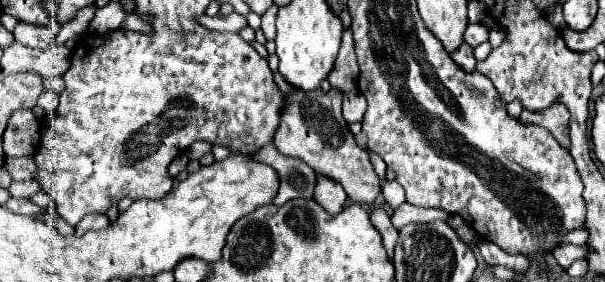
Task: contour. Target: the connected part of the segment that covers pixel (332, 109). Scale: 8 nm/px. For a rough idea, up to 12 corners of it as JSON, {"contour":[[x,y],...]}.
{"contour":[[285,94],[281,154],[343,184],[353,202],[381,192],[367,150],[341,116],[343,94]]}

